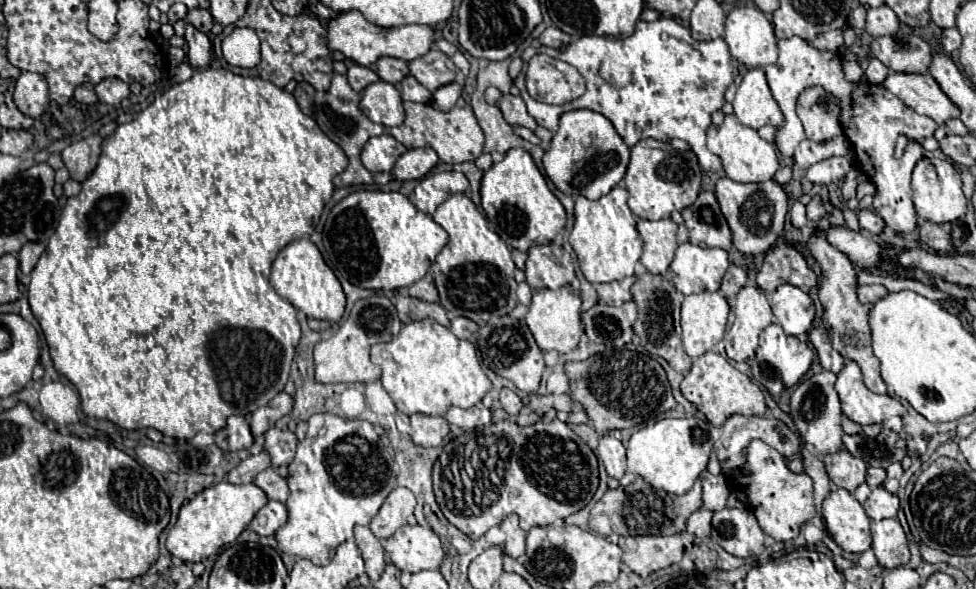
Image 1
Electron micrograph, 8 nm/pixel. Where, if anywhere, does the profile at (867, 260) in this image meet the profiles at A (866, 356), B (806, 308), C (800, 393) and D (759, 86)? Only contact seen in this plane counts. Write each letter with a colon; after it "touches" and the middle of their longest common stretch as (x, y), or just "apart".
A: touches (839, 249)
B: apart
C: apart
D: apart

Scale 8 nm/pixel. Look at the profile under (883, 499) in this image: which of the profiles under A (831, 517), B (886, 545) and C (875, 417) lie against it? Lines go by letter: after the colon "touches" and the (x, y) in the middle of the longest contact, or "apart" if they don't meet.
A: touches (866, 513)
B: touches (883, 518)
C: apart

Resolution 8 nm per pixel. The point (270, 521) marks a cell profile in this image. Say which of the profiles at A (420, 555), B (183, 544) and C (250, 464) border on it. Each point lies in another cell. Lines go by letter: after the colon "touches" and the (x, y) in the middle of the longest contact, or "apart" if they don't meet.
A: apart
B: touches (256, 513)
C: apart

